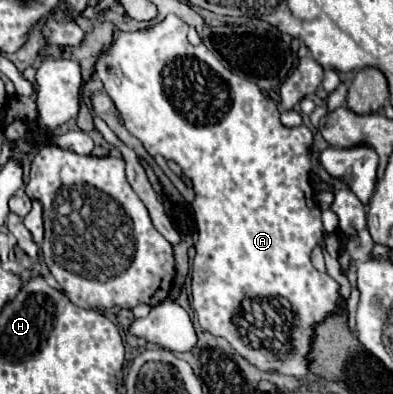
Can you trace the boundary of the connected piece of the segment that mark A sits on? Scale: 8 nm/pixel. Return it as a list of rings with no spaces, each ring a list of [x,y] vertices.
[[[165,16],[163,20],[155,20],[149,22],[145,28],[135,30],[135,32],[119,32],[117,40],[113,40],[111,44],[107,44],[101,50],[101,56],[95,60],[95,76],[103,82],[105,92],[111,96],[111,100],[115,102],[125,128],[137,136],[141,140],[141,144],[145,146],[145,150],[151,156],[165,156],[167,160],[177,162],[183,168],[183,174],[187,178],[191,178],[193,182],[193,190],[195,190],[195,200],[193,200],[193,212],[195,212],[195,220],[197,220],[197,230],[199,230],[199,240],[195,244],[197,248],[197,256],[193,258],[193,266],[191,266],[191,306],[197,312],[199,324],[201,328],[205,328],[207,332],[215,334],[215,336],[223,336],[227,338],[233,348],[247,358],[251,364],[255,364],[261,370],[277,370],[281,374],[289,374],[295,378],[305,378],[309,376],[309,360],[307,360],[307,352],[311,350],[311,340],[313,340],[313,326],[321,320],[325,320],[327,316],[331,316],[337,308],[337,300],[339,300],[339,286],[333,278],[329,278],[327,274],[315,270],[315,266],[311,264],[311,250],[317,246],[317,242],[325,236],[323,230],[323,222],[321,222],[321,212],[313,200],[313,188],[309,184],[309,170],[311,170],[311,148],[313,148],[313,134],[309,128],[305,126],[297,126],[297,128],[285,128],[279,120],[279,108],[277,104],[259,90],[259,86],[255,82],[251,82],[249,78],[237,76],[231,70],[227,70],[213,52],[209,52],[209,48],[205,48],[203,44],[199,46],[191,46],[187,40],[187,30],[189,26],[177,18],[177,16]]]

